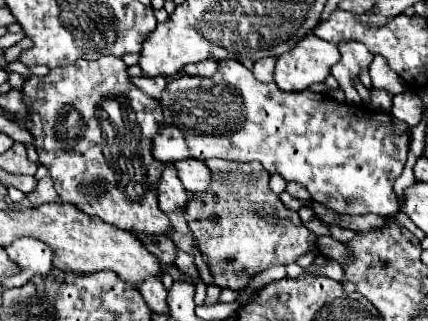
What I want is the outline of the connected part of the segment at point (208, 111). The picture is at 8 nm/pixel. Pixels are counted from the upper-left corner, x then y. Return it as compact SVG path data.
M224 59L218 63L218 71L212 77L198 77L192 81L190 75L168 81L162 97L158 99L164 119L158 135L154 135L152 151L154 159L160 163L174 163L180 159L200 159L210 157L228 161L260 161L272 175L280 173L286 181L296 181L306 187L312 201L348 215L374 213L380 217L392 217L398 211L396 193L392 189L396 177L402 173L408 147L410 147L410 127L390 113L354 107L348 103L338 103L322 93L310 89L300 93L280 91L276 83L260 83L236 59Z

